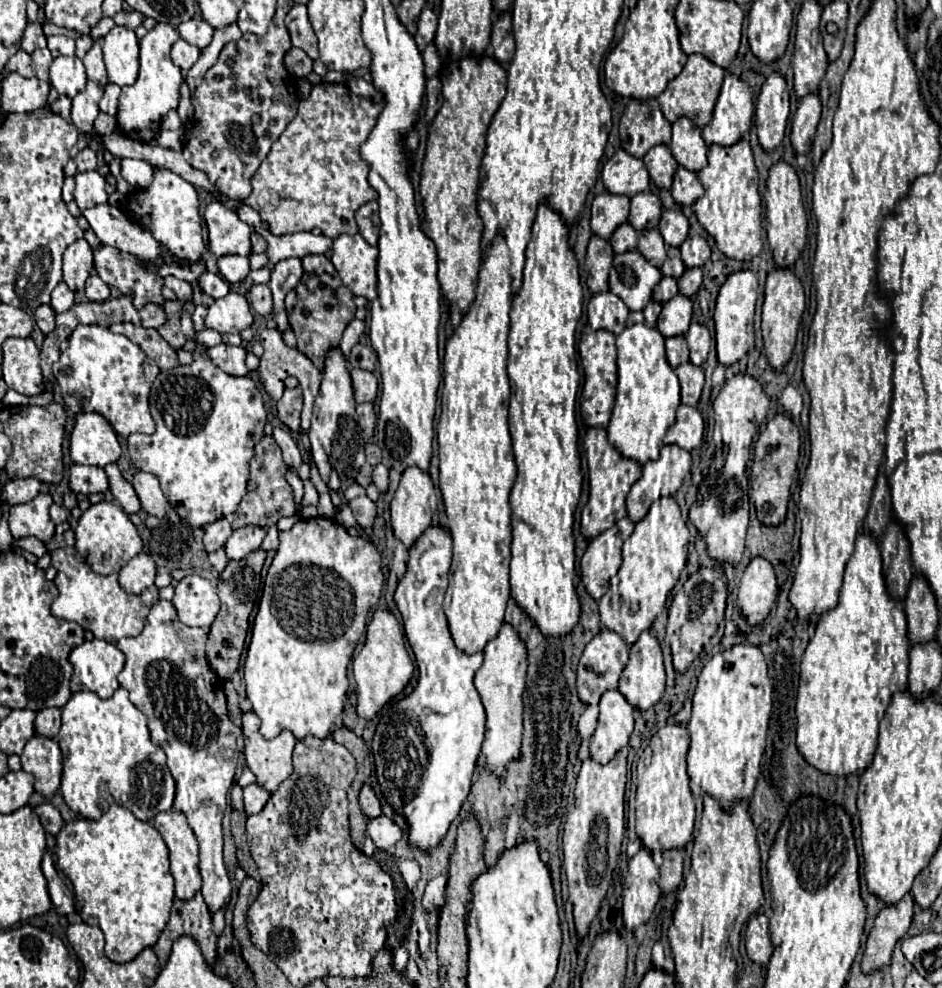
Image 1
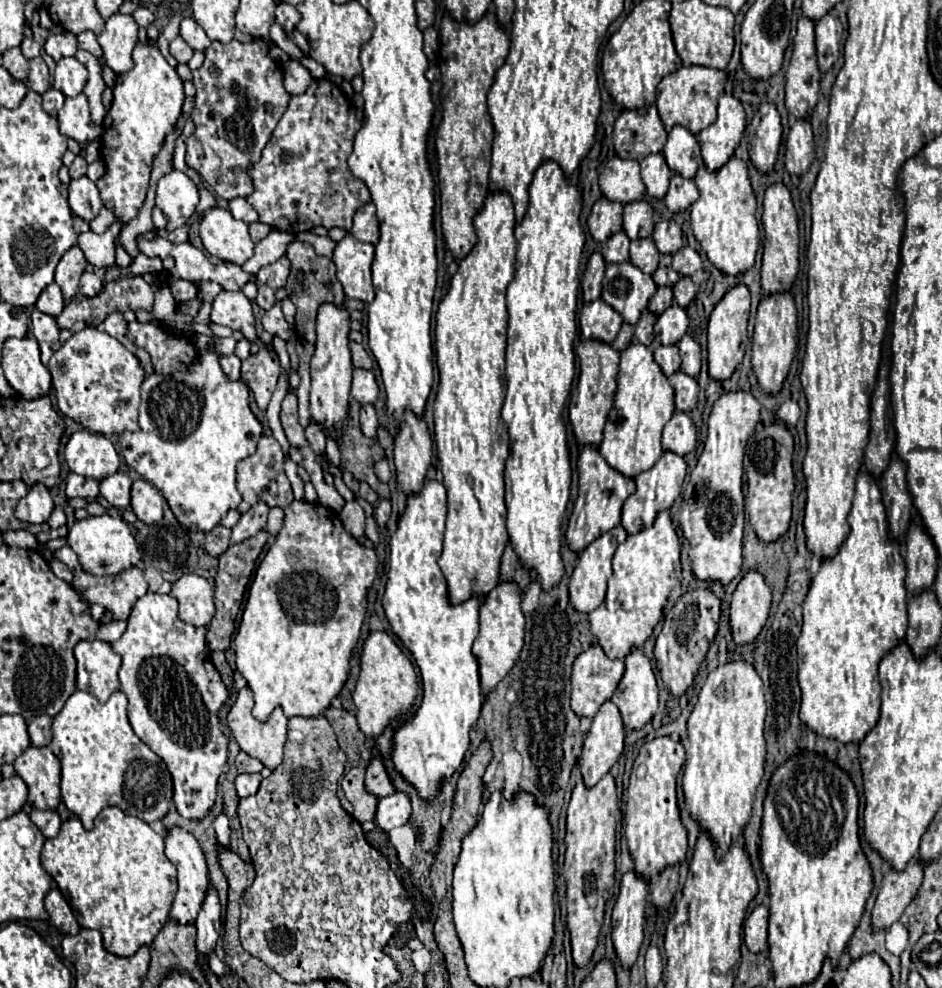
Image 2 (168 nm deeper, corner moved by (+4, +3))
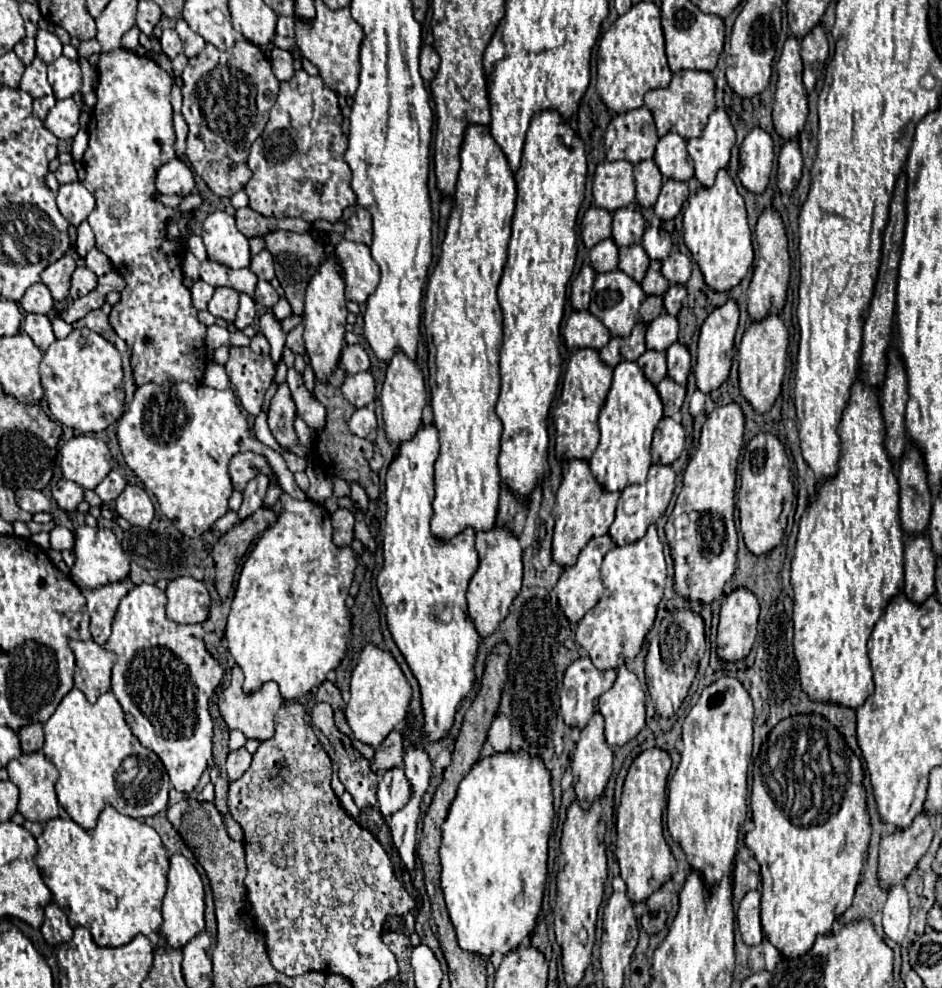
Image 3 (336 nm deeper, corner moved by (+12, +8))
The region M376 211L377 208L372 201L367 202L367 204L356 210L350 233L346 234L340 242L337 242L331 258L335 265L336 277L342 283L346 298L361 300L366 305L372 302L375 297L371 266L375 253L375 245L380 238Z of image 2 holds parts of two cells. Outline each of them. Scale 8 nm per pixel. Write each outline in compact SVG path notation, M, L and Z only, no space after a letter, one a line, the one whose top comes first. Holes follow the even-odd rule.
M372 201L367 202L361 208L356 210L353 217L353 226L350 234L360 240L376 245L379 241L379 223L376 217L377 208Z
M350 233L337 242L331 259L347 299L361 300L366 305L374 300L371 272L374 253L375 245L360 242Z

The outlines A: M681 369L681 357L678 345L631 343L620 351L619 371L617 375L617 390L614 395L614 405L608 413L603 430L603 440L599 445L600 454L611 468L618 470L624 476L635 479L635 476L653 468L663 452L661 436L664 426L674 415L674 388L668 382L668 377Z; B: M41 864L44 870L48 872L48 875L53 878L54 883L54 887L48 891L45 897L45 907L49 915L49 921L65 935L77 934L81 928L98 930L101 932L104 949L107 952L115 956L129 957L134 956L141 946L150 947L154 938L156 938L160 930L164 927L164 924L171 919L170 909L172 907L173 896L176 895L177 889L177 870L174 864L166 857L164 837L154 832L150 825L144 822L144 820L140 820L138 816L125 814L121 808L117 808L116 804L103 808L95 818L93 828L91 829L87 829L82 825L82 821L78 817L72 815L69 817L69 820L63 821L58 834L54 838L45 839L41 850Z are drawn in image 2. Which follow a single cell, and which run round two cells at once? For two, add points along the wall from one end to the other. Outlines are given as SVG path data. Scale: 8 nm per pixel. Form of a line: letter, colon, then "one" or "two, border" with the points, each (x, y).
A: two, border (653, 346), (653, 359), (667, 377)
B: two, border (54, 886), (66, 898), (77, 923), (81, 927)

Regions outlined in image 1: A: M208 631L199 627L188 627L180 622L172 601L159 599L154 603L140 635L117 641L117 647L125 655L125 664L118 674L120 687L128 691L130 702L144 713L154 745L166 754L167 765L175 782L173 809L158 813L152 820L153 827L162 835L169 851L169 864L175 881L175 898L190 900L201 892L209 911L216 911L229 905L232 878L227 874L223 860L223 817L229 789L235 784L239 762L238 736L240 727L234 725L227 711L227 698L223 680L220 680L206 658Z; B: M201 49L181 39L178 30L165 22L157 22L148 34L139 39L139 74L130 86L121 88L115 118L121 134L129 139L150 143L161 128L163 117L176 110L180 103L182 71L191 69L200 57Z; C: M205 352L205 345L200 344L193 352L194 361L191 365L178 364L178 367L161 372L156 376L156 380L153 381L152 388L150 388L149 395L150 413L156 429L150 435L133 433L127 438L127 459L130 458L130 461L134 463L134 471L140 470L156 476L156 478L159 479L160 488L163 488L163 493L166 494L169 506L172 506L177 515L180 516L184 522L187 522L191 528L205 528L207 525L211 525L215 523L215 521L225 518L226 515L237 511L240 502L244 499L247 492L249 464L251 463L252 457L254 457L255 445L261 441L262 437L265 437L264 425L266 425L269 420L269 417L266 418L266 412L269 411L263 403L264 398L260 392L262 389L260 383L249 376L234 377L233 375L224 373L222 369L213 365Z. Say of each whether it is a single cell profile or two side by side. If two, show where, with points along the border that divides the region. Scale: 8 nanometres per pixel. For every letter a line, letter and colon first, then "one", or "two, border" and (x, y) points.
A: two, border (172, 809), (185, 816), (197, 840), (201, 891)
B: two, border (180, 38), (171, 46), (170, 58), (181, 71)
C: one

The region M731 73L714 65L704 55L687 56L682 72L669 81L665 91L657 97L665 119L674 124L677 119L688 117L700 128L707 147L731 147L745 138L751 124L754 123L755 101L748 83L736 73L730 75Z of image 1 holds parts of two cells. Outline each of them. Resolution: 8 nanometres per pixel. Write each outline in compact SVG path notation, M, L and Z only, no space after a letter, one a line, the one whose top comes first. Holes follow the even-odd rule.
M693 54L687 56L682 72L672 81L669 81L665 91L662 91L657 97L665 119L674 124L677 119L688 117L700 130L706 127L712 120L714 106L720 95L726 73L727 71L718 67L718 65L714 65L712 61L708 61L704 55Z
M731 73L725 74L712 120L701 130L707 147L731 147L746 137L754 123L755 101L752 90L736 73Z

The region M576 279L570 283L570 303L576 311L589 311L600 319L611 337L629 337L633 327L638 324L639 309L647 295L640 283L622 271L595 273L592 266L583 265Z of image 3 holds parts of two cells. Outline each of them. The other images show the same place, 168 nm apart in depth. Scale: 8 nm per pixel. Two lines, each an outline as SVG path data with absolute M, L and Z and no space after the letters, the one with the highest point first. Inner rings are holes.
M588 264L583 265L576 279L570 283L570 303L576 311L586 311L591 303L591 294L595 286L595 271Z
M622 271L598 273L595 277L595 286L593 286L591 303L587 311L604 323L611 337L629 337L633 327L638 324L639 309L646 297L640 283Z

